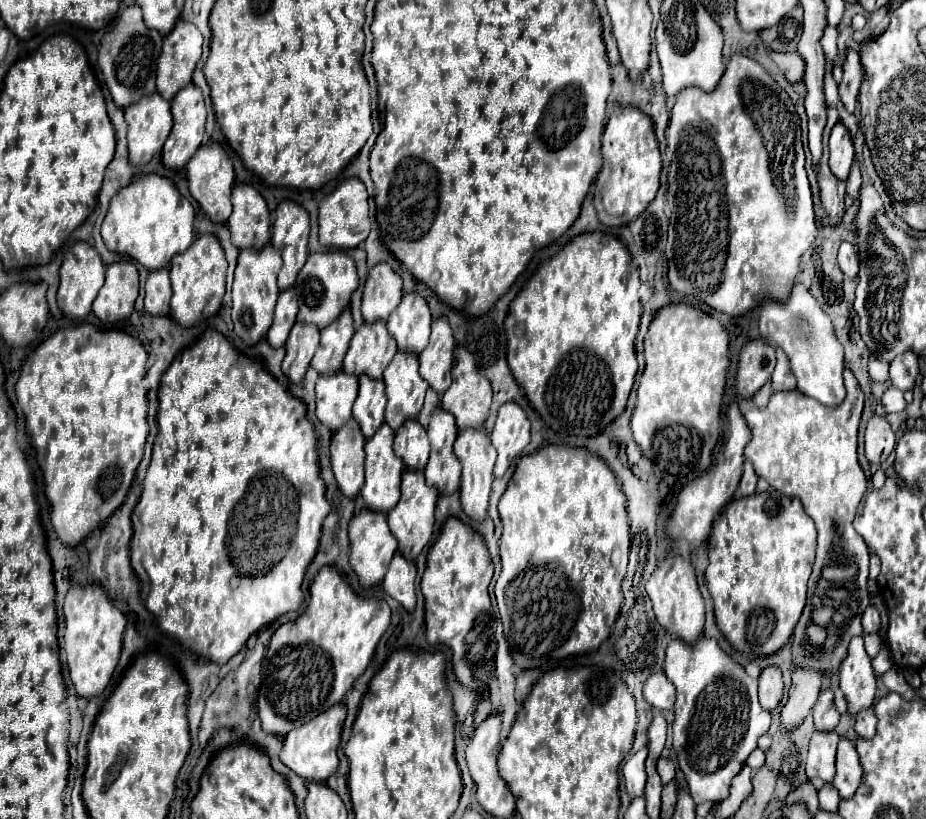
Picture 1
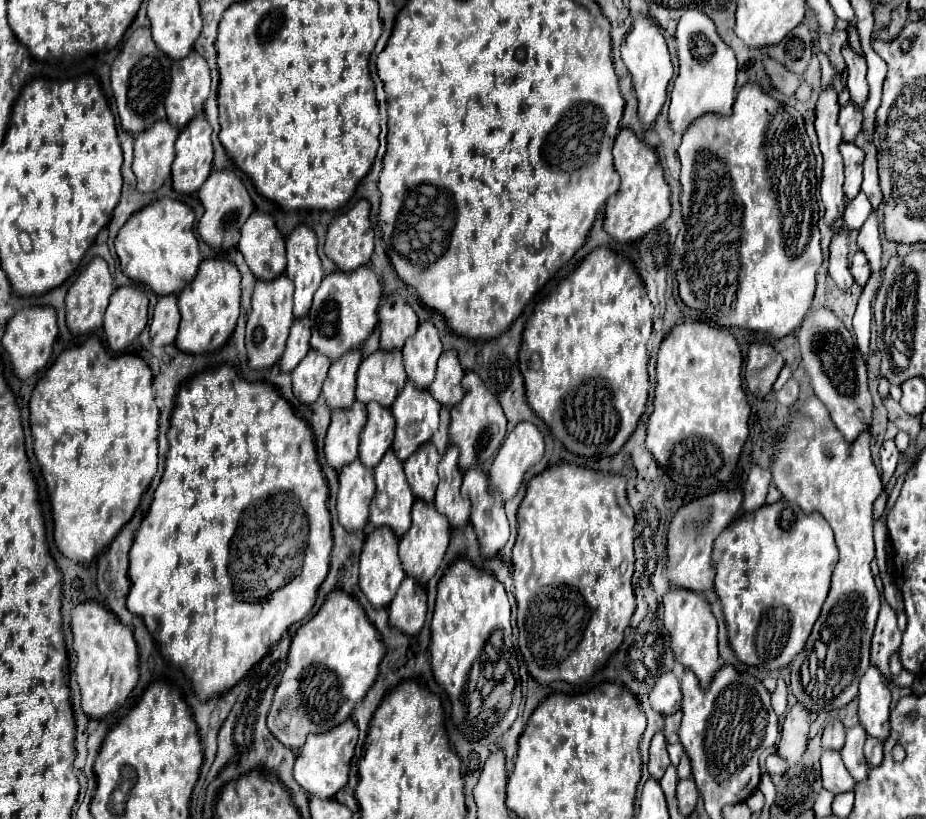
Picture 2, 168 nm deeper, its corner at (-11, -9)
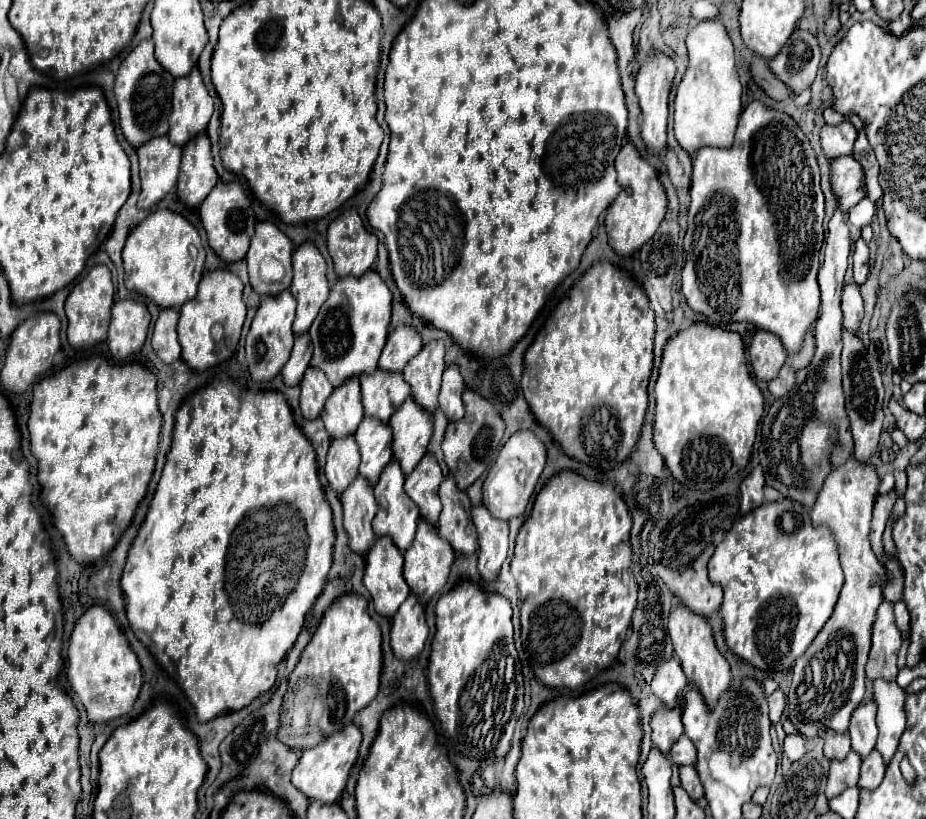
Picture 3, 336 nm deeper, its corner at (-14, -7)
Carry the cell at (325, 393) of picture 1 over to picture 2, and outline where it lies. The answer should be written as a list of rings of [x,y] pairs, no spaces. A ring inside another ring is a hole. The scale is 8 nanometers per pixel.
[[[355,400],[351,408],[331,412],[331,426],[325,438],[325,458],[331,468],[341,470],[345,464],[357,458],[357,446],[365,422],[367,408],[365,404],[359,404],[359,400]]]

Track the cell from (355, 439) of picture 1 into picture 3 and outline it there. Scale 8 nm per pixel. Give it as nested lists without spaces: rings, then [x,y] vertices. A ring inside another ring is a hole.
[[[358,476],[350,488],[340,496],[344,510],[344,530],[348,534],[350,550],[366,554],[376,540],[372,530],[372,518],[378,512],[378,502],[374,500],[372,486]]]

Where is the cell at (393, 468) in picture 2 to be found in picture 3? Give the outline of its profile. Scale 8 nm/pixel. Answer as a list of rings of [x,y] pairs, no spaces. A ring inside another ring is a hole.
[[[392,460],[392,462],[384,468],[384,472],[382,472],[382,476],[380,476],[380,482],[373,487],[374,496],[379,508],[376,518],[372,520],[372,528],[374,528],[376,536],[388,536],[388,538],[392,538],[392,542],[396,544],[396,548],[398,548],[400,552],[404,552],[404,550],[410,546],[410,542],[414,540],[416,522],[418,522],[418,518],[420,518],[418,506],[406,496],[406,492],[404,492],[402,486],[404,486],[404,472],[400,470],[398,462]]]

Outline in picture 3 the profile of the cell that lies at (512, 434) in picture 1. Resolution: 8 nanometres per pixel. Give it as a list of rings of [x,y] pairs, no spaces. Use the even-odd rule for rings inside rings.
[[[530,430],[510,436],[484,480],[482,504],[490,510],[490,514],[494,514],[500,520],[522,516],[526,512],[530,496],[534,494],[534,488],[538,484],[544,466],[546,466],[546,446]]]

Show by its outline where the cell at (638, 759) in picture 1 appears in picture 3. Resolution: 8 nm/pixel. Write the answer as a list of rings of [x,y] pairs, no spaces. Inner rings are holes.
[[[660,706],[650,714],[650,726],[652,726],[652,744],[668,754],[672,744],[680,738],[682,734],[682,720],[680,720],[680,708],[668,708]]]

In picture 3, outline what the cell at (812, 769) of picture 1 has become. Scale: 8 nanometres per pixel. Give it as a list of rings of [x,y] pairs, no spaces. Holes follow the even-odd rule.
[[[850,750],[850,754],[844,760],[834,760],[830,764],[826,796],[834,798],[834,796],[840,796],[846,788],[856,786],[860,776],[860,764],[862,764],[862,758],[854,750]]]

